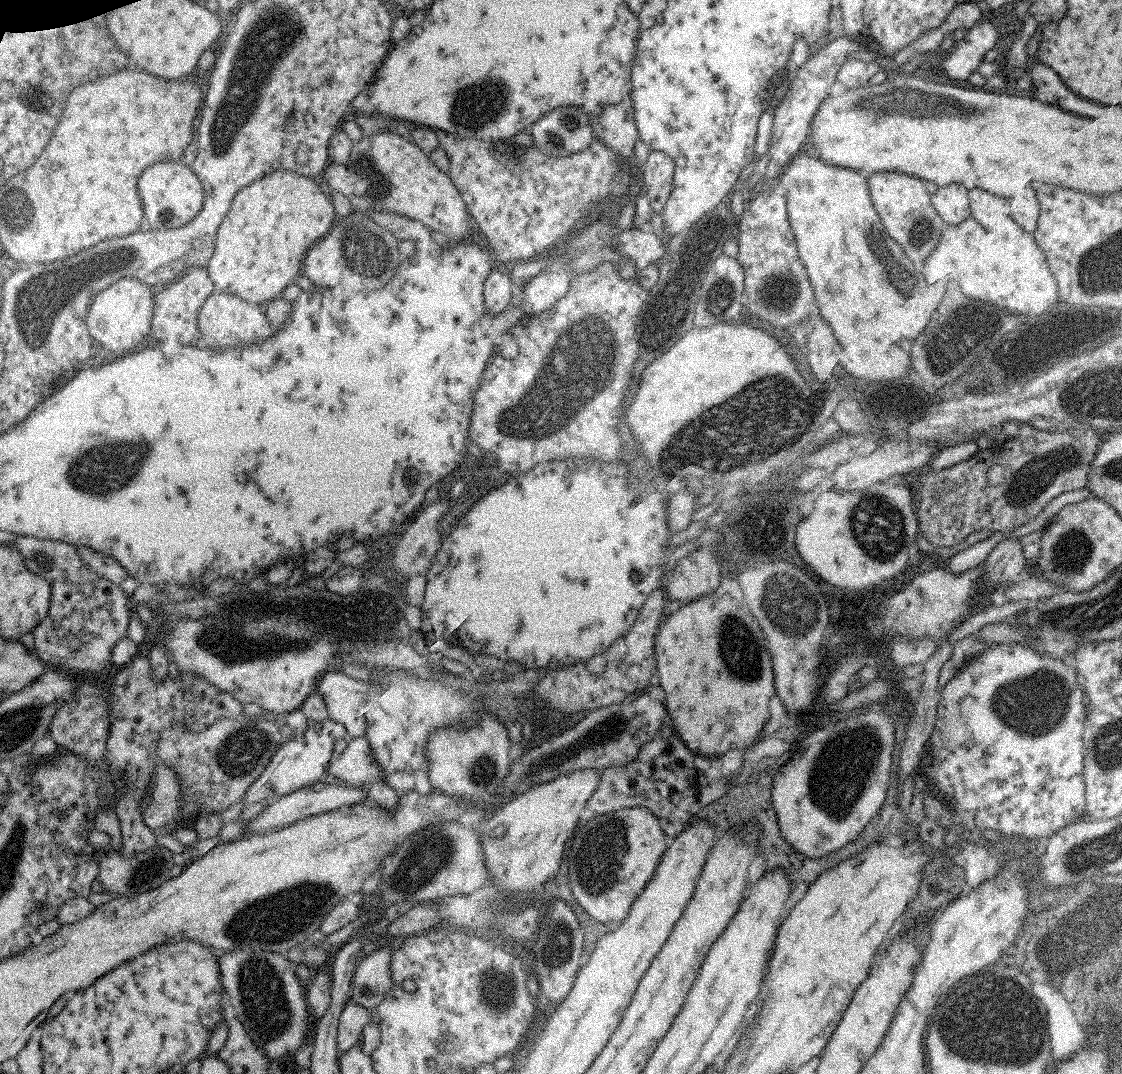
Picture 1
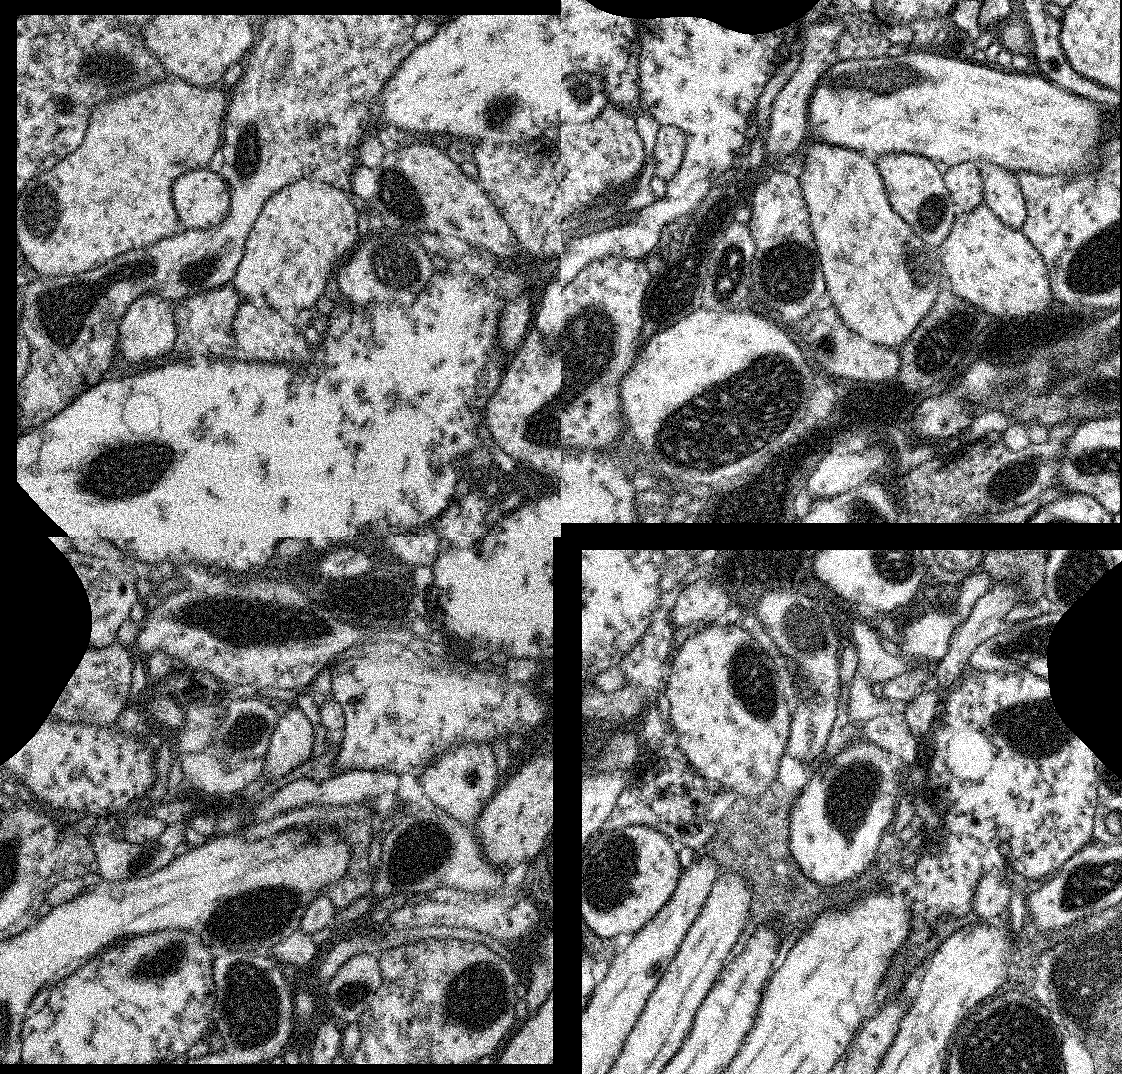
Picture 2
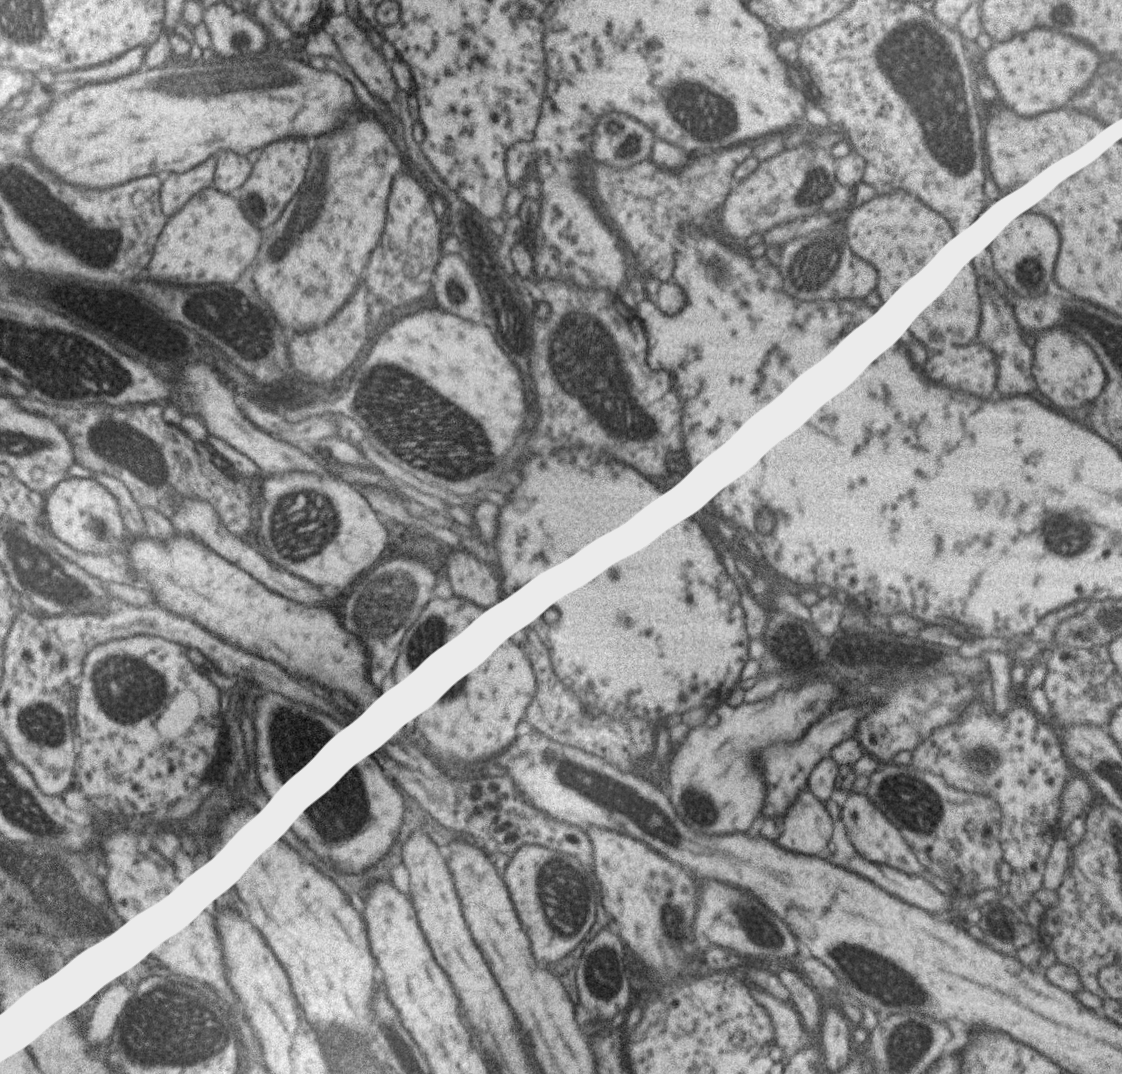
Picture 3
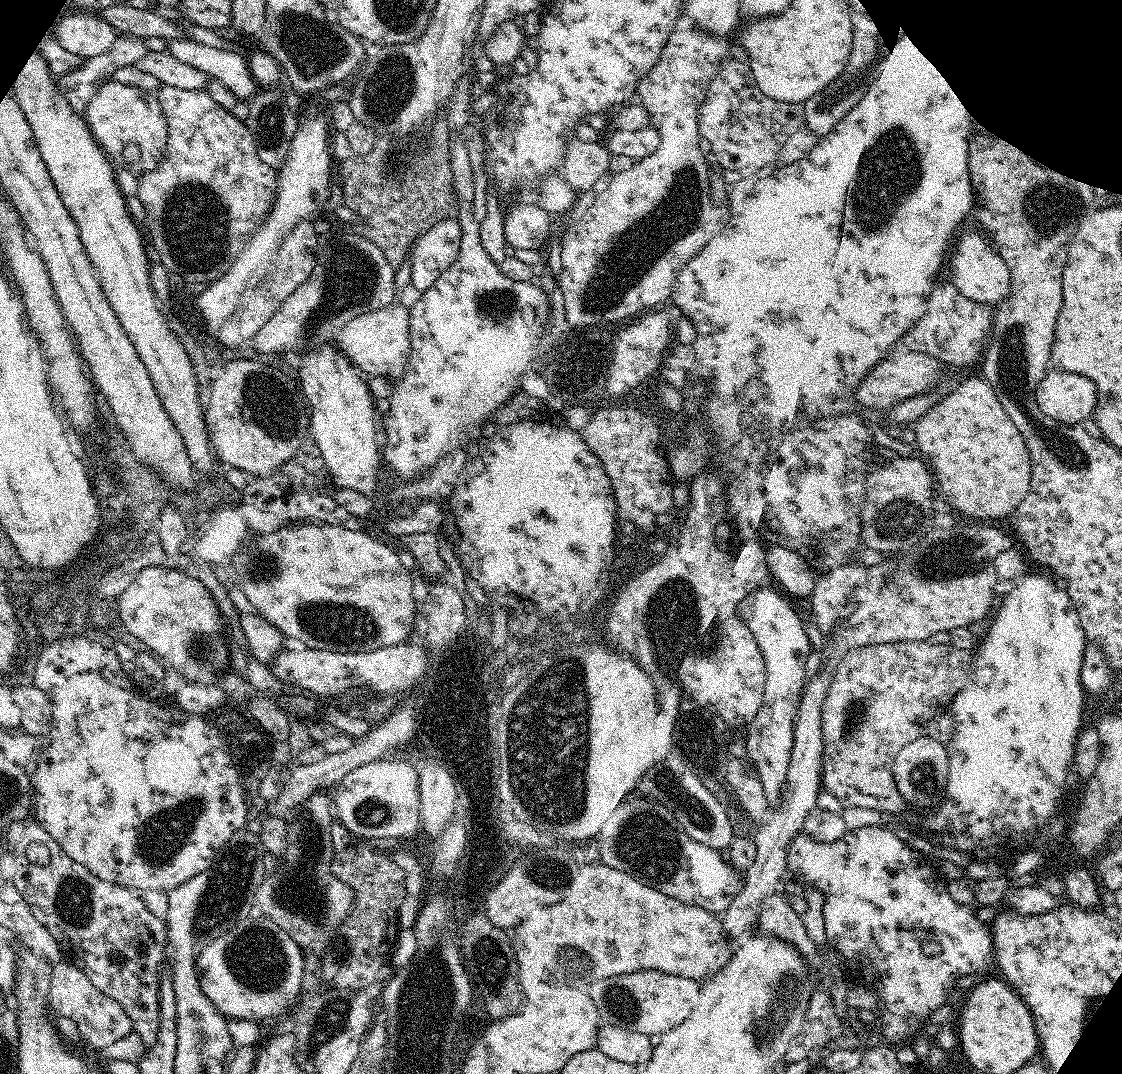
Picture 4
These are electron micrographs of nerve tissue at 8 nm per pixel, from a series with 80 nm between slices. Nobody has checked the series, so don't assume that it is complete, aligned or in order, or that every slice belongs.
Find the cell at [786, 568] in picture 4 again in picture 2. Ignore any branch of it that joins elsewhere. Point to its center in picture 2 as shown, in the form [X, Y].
[515, 322]

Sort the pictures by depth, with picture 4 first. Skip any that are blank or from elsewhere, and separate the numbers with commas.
4, 2, 1, 3

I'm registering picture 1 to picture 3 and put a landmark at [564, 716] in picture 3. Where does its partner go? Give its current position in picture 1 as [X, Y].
[618, 675]

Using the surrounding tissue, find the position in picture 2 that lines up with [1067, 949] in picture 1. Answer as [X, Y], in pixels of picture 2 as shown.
[1076, 971]

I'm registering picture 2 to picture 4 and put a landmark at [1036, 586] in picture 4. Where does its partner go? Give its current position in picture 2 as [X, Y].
[380, 122]

